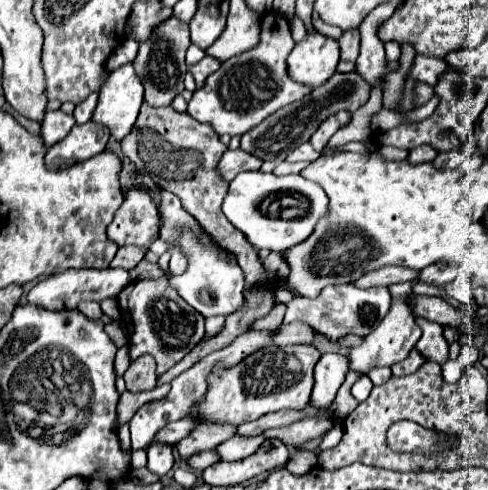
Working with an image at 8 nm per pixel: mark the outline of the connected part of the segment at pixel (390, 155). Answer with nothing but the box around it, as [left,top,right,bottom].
[375,147,407,161]

